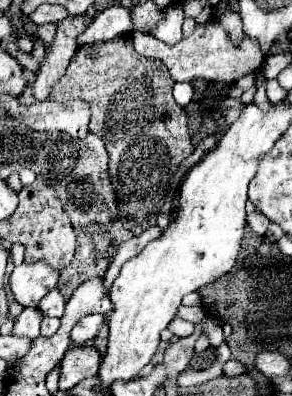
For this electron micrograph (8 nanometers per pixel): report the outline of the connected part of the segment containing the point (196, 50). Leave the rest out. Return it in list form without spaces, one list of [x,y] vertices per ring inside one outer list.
[[[217,22],[199,24],[191,36],[183,38],[175,46],[167,46],[155,36],[143,34],[143,32],[133,32],[131,38],[133,38],[137,54],[159,58],[169,68],[175,82],[191,82],[195,78],[203,78],[207,82],[229,82],[231,84],[231,82],[237,82],[241,76],[255,72],[263,60],[263,54],[255,40],[245,38],[241,46],[235,46],[225,34],[223,26]]]

